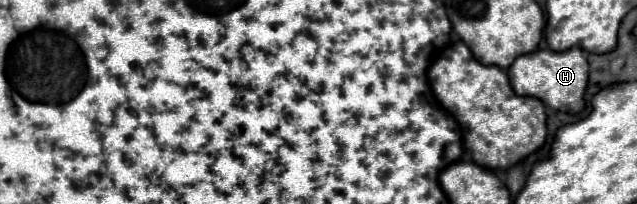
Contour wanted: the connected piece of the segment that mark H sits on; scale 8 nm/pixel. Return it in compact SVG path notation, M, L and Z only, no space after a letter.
M573 47L563 53L555 51L533 51L529 55L521 55L509 67L511 87L517 95L535 97L555 111L579 113L585 109L585 89L589 81L589 63L579 47Z

